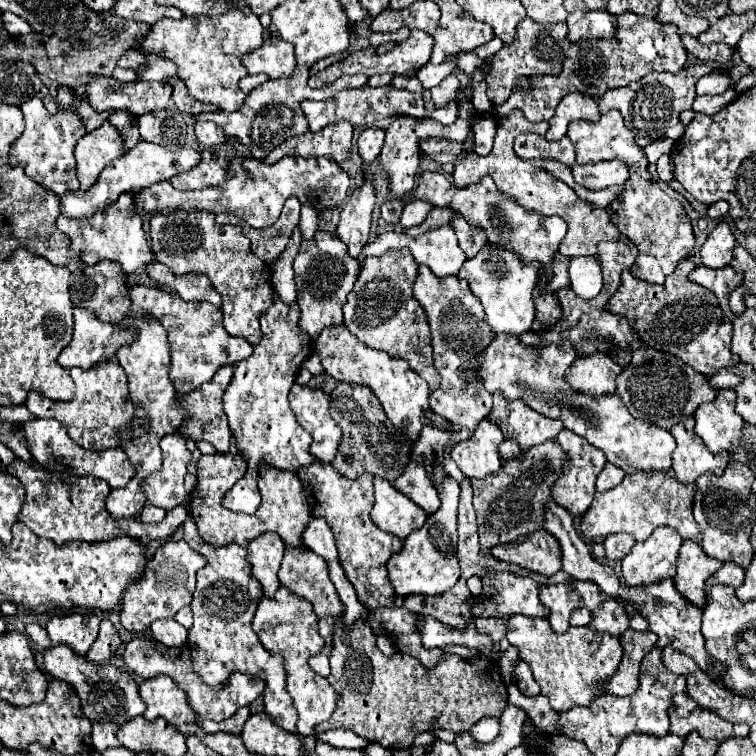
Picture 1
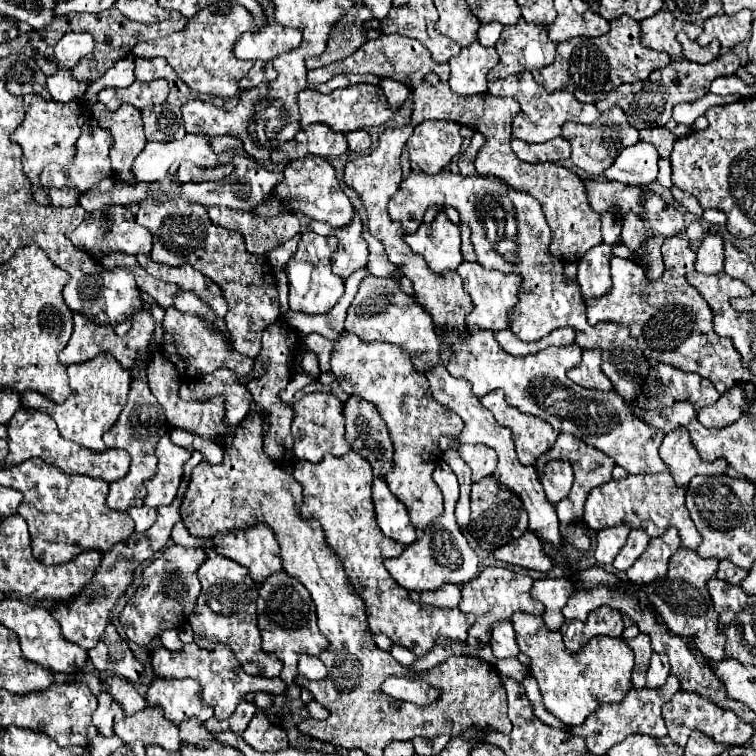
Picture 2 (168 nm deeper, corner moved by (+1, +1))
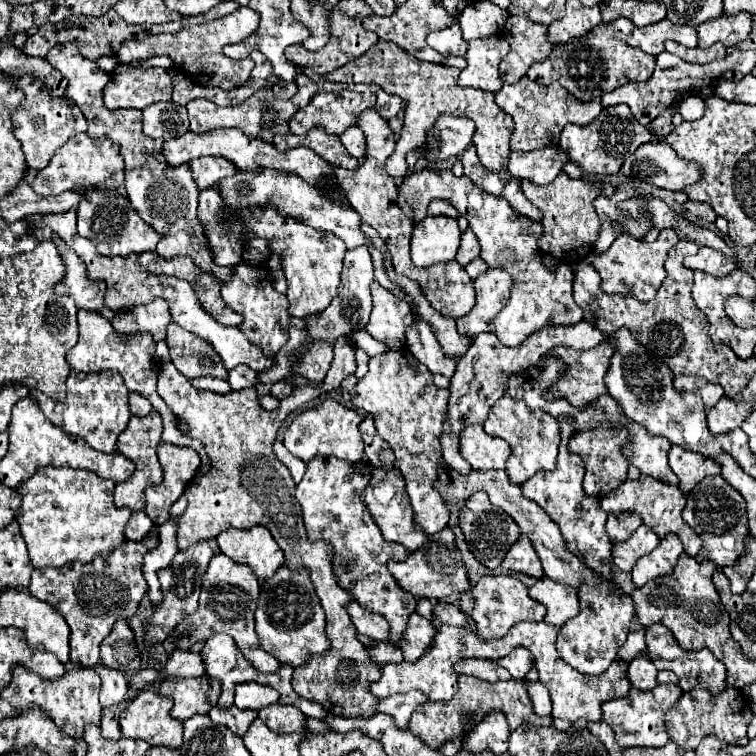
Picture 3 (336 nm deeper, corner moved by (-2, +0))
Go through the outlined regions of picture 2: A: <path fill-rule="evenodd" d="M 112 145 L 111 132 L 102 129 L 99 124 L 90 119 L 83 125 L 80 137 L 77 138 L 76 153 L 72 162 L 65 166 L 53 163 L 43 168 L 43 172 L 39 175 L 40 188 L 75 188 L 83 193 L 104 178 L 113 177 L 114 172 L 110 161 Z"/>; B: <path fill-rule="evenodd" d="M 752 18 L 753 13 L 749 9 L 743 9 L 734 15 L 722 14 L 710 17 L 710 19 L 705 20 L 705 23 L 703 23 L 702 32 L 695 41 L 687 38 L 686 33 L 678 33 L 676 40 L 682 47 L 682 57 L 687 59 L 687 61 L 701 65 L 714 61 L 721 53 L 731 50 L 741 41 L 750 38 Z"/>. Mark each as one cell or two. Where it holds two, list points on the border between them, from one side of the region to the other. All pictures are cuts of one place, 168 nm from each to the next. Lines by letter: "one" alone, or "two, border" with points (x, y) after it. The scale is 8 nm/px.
A: one
B: two, border (696, 39), (700, 45), (715, 39), (720, 45), (721, 52)

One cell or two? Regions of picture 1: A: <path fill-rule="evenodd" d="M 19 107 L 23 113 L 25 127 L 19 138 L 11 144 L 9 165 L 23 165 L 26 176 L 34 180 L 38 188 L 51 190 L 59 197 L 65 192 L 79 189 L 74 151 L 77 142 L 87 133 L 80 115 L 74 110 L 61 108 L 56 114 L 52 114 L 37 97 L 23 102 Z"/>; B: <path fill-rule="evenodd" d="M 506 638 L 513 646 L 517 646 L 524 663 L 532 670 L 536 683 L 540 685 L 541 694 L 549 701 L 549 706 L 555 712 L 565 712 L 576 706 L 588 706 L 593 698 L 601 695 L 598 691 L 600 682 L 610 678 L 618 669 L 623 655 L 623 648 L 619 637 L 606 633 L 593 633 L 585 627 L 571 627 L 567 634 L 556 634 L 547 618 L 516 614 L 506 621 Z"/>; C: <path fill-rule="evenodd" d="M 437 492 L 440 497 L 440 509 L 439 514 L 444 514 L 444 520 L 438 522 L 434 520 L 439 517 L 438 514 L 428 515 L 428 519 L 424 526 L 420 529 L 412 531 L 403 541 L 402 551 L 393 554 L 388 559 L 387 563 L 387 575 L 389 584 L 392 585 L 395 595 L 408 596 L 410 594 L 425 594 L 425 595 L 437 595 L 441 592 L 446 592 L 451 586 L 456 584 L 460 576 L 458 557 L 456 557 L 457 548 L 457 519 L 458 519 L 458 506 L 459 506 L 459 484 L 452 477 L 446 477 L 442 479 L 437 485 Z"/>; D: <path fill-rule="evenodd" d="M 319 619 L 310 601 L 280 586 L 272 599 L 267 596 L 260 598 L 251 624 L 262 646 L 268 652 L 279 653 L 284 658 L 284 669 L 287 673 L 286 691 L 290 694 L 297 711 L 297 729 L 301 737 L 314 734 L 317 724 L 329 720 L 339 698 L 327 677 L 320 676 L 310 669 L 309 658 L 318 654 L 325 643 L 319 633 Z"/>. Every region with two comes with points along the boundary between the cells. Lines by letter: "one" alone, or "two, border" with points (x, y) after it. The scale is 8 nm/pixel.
A: one
B: one
C: one
D: one

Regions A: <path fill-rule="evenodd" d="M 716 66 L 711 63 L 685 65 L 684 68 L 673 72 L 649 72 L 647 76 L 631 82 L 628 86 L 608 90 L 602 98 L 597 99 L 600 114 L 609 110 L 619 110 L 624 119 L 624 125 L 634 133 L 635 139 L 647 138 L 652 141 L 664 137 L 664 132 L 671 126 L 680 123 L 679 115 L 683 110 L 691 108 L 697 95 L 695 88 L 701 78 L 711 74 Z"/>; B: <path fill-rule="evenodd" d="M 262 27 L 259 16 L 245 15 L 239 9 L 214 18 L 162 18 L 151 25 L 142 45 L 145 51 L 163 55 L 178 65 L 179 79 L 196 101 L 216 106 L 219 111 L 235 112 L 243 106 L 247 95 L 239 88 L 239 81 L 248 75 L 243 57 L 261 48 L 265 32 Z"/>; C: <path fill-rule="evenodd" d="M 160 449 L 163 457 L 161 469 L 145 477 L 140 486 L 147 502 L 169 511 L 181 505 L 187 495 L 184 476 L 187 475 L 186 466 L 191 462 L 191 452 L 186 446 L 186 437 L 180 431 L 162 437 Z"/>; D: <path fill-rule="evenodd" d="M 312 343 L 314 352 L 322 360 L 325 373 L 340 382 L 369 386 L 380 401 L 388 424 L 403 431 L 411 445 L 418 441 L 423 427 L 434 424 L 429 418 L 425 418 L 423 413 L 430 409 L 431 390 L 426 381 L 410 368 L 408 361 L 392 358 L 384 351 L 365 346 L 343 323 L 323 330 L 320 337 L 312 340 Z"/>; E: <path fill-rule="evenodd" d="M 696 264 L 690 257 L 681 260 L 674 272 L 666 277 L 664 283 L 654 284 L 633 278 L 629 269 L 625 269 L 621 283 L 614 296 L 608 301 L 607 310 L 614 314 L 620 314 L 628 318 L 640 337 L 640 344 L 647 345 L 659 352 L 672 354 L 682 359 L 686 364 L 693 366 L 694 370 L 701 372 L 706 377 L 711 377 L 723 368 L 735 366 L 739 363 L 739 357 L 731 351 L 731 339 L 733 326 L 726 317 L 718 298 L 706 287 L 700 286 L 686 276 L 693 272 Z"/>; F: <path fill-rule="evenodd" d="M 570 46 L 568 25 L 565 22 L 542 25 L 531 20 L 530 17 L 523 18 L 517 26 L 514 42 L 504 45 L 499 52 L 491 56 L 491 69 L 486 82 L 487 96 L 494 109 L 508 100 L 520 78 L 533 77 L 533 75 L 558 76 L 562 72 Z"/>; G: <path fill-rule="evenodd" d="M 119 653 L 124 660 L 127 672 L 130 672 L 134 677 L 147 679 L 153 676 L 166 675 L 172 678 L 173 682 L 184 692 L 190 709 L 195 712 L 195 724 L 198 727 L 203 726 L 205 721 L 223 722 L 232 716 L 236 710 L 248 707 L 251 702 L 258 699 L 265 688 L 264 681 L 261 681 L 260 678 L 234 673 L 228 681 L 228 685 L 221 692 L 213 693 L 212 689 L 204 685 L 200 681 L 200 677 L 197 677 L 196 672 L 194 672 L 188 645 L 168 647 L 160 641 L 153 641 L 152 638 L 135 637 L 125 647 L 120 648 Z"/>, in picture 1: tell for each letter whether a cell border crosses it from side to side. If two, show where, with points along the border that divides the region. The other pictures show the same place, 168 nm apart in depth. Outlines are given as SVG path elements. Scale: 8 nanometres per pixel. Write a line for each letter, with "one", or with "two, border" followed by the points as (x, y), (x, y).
A: one
B: one
C: one
D: one
E: one
F: one
G: one

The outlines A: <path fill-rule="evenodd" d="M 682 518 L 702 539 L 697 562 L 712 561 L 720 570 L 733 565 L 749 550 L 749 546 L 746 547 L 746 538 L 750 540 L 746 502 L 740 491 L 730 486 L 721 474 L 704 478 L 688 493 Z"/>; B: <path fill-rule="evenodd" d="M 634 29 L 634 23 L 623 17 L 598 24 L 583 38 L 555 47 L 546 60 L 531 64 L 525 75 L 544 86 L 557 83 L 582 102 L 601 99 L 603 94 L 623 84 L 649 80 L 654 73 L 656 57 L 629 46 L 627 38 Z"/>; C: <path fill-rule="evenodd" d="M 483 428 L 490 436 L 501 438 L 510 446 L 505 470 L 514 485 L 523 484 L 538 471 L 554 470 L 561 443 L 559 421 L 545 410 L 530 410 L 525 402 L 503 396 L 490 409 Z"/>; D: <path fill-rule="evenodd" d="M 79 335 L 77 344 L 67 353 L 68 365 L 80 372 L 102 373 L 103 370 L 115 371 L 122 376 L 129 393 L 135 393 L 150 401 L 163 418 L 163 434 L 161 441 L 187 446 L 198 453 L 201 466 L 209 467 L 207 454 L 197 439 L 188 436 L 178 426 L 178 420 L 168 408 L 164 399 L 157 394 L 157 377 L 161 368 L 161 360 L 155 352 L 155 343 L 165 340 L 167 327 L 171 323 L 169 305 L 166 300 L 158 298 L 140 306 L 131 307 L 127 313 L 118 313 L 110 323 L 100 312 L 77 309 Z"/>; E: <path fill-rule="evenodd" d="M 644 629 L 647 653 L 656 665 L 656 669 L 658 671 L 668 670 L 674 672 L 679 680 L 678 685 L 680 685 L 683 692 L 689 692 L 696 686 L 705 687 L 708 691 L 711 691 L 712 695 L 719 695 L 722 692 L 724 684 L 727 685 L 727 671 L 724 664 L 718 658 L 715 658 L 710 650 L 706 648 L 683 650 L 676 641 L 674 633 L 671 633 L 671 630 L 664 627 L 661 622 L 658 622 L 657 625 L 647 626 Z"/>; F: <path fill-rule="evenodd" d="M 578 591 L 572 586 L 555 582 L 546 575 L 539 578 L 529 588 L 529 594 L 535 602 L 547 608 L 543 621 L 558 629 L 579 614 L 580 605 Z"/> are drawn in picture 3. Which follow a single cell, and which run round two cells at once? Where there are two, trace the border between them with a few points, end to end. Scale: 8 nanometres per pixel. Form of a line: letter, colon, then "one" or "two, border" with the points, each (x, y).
A: one
B: one
C: one
D: two, border (111, 323), (120, 333), (148, 332), (155, 342)
E: one
F: one

